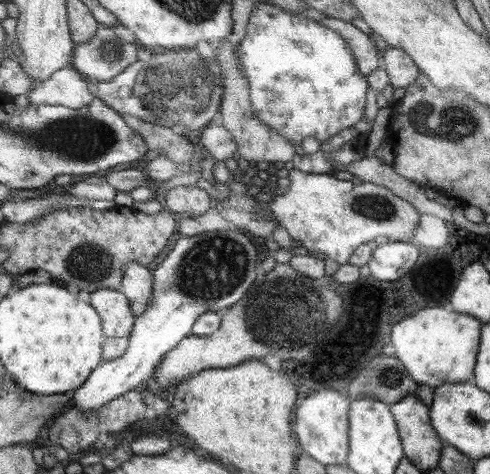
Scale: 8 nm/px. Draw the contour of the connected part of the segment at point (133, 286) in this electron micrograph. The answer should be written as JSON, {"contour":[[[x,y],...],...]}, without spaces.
{"contour":[[[134,261],[125,270],[123,287],[120,290],[128,296],[136,317],[143,315],[152,304],[154,294],[154,272],[144,264]]]}

